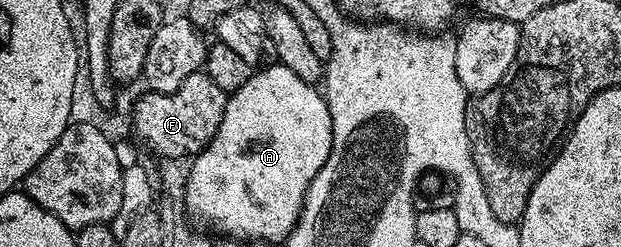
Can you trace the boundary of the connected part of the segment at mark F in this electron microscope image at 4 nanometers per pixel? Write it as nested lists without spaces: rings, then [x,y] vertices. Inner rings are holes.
[[[203,72],[191,74],[178,90],[169,94],[144,92],[136,102],[132,126],[136,134],[161,159],[200,154],[214,140],[226,112],[229,95]]]

